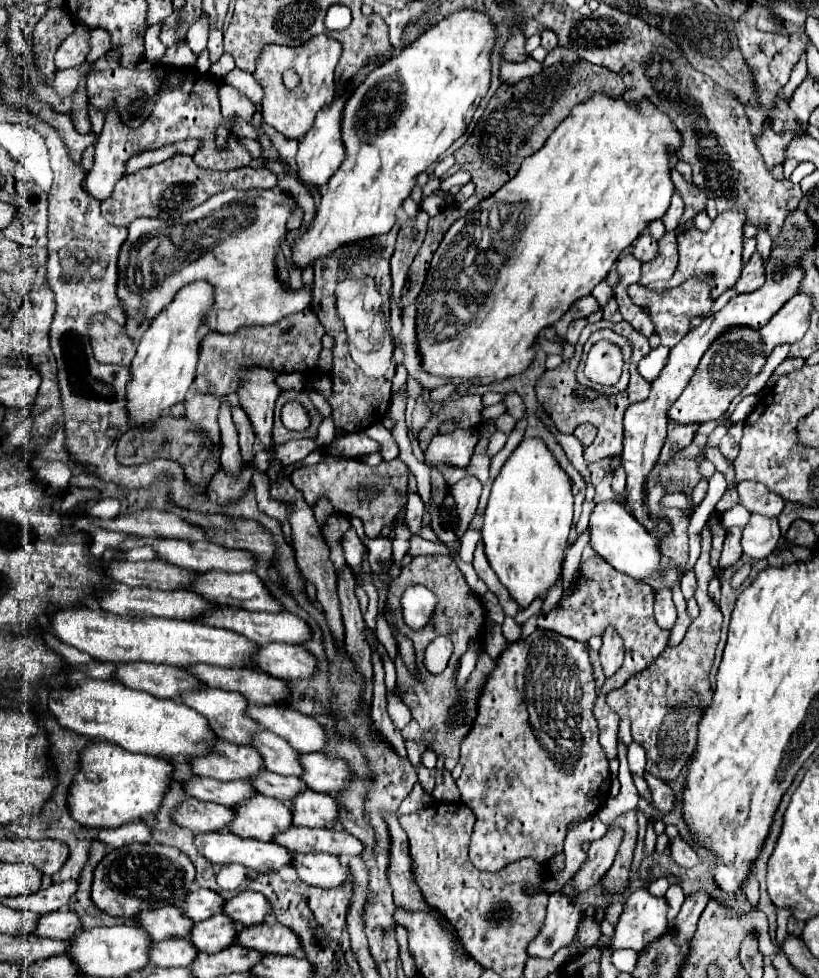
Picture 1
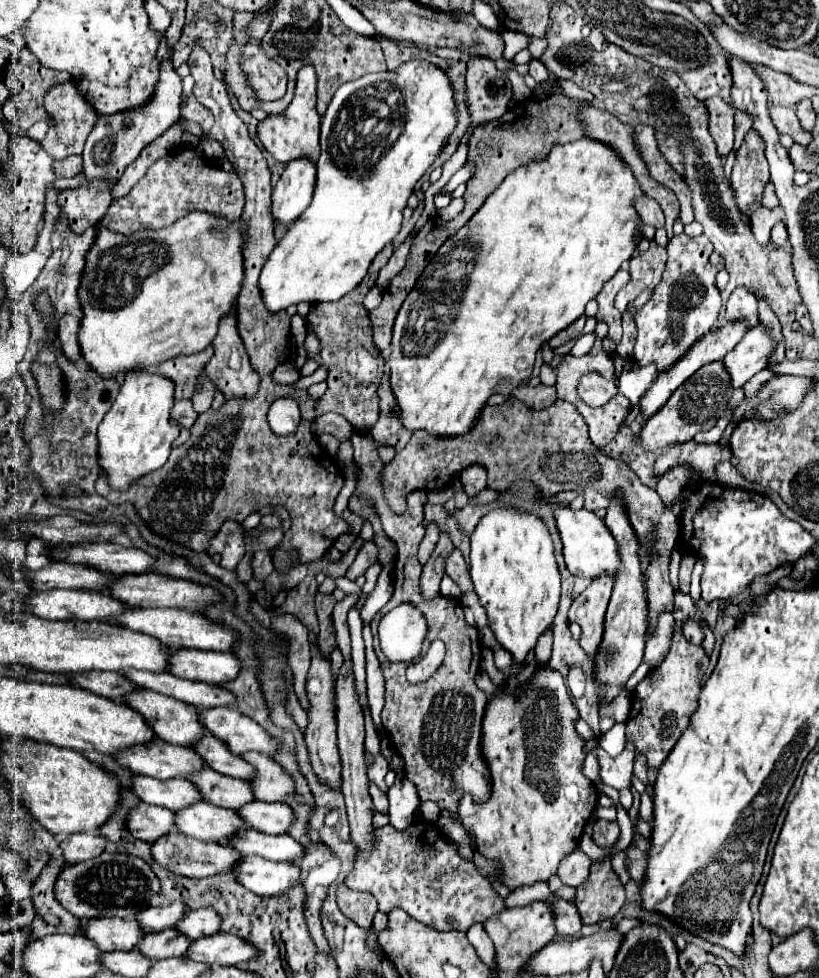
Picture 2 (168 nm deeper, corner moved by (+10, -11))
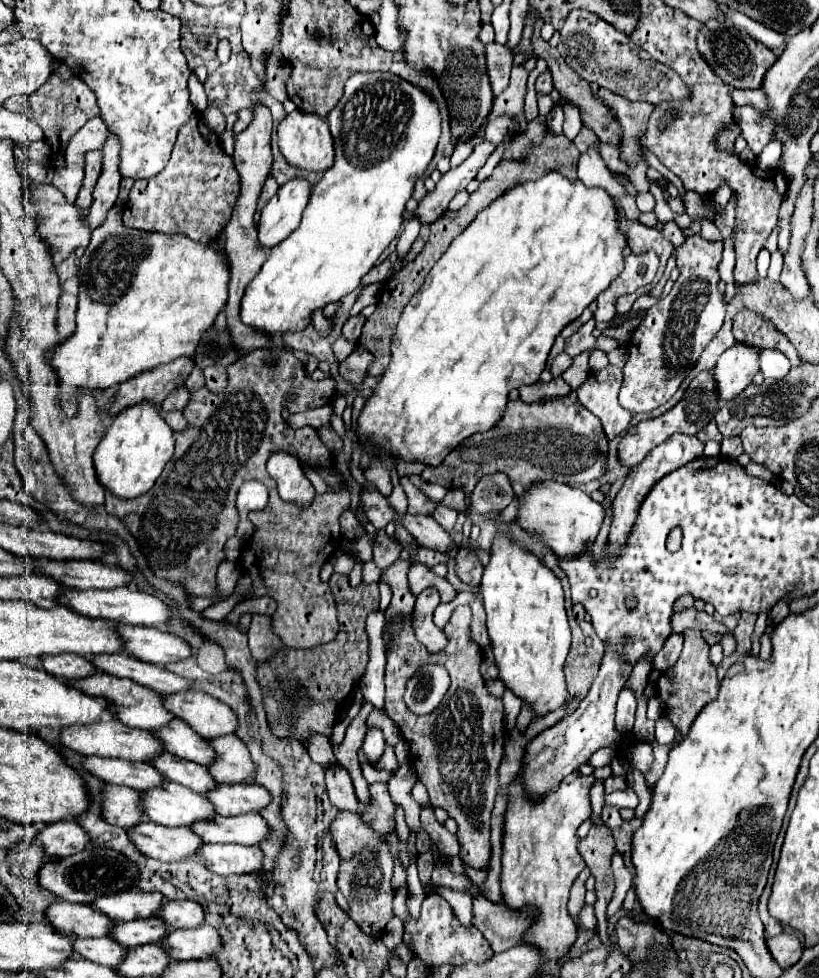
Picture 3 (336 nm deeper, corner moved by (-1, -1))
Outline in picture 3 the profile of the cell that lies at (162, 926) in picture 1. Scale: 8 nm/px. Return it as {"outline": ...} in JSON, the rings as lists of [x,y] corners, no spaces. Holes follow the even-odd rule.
{"outline":[[[52,903],[46,911],[46,921],[68,937],[106,937],[112,919],[100,915],[90,905],[82,903]]]}

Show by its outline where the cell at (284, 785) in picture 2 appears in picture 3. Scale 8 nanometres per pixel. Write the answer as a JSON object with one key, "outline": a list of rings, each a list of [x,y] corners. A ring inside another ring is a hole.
{"outline":[[[224,735],[220,739],[210,739],[208,743],[212,743],[212,751],[216,751],[216,763],[208,765],[208,773],[216,783],[252,781],[256,767],[246,745],[238,737]]]}

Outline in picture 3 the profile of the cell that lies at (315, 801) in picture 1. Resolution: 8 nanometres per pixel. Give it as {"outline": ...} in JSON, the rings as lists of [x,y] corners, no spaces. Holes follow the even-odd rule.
{"outline":[[[254,783],[216,785],[214,791],[210,791],[206,795],[208,795],[208,799],[212,799],[212,803],[216,803],[218,815],[258,813],[270,801],[268,791]]]}

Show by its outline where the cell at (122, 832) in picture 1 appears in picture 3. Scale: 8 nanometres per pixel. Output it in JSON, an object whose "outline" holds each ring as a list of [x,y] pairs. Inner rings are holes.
{"outline":[[[56,821],[36,833],[42,849],[50,857],[68,857],[88,845],[88,837],[74,821]]]}

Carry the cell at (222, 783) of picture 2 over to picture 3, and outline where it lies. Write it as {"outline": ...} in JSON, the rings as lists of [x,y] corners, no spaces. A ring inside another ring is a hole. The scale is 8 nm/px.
{"outline":[[[170,753],[158,755],[156,759],[152,759],[152,765],[160,771],[160,775],[164,775],[166,781],[180,783],[196,793],[206,793],[216,785],[216,781],[208,775],[208,769],[204,765],[178,759]]]}

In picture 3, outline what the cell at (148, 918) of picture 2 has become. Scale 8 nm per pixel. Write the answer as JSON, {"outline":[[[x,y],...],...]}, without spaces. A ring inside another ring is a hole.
{"outline":[[[120,891],[120,895],[104,895],[104,899],[96,899],[90,903],[92,909],[100,911],[102,915],[114,921],[132,921],[132,919],[146,919],[158,911],[162,905],[160,893],[146,893],[146,891]]]}

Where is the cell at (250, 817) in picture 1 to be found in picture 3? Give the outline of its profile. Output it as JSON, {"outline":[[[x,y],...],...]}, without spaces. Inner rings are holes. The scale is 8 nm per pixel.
{"outline":[[[166,781],[152,791],[142,791],[140,797],[144,815],[150,821],[166,827],[190,825],[194,821],[210,819],[216,813],[212,803],[202,793],[194,793],[178,783]]]}

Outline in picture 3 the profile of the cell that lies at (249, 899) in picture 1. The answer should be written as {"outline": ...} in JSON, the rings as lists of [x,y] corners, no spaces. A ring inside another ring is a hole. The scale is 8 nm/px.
{"outline":[[[172,899],[162,903],[160,911],[156,911],[154,917],[164,919],[164,923],[168,923],[168,927],[198,927],[204,923],[204,909],[194,903],[194,901],[186,901],[186,899]]]}

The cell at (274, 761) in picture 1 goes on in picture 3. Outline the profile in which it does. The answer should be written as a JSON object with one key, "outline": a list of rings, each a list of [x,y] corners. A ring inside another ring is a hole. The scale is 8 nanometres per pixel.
{"outline":[[[174,719],[172,723],[168,723],[168,727],[164,727],[164,731],[152,731],[152,735],[156,735],[156,739],[160,739],[164,743],[164,749],[168,753],[172,753],[180,759],[188,759],[188,761],[194,761],[200,765],[206,765],[212,761],[212,749],[204,741],[204,737],[194,733],[180,719]]]}

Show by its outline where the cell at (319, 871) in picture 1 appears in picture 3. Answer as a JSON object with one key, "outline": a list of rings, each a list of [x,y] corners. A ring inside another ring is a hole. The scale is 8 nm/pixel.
{"outline":[[[204,845],[196,857],[206,863],[206,869],[216,875],[256,875],[262,871],[262,849],[258,845]]]}

